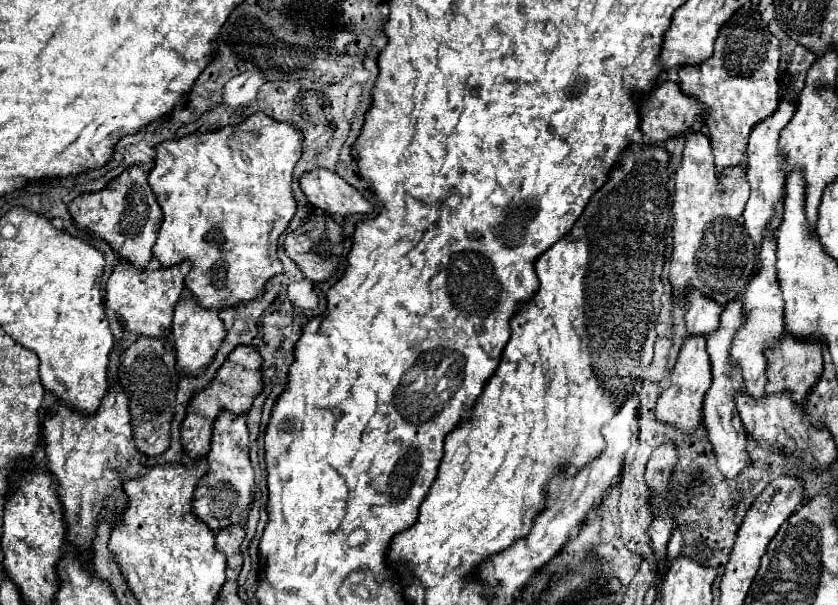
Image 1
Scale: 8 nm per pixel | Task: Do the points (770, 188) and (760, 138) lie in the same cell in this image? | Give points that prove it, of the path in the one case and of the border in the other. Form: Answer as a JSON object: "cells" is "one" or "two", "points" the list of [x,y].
{"cells":"one","points":[[760,164]]}

